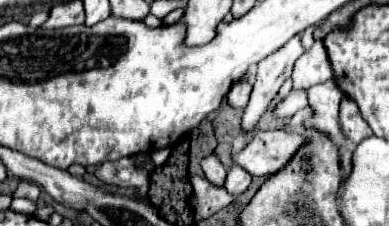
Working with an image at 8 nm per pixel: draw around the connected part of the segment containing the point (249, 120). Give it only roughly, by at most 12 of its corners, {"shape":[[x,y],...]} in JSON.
{"shape":[[300,35],[258,63],[242,131],[250,133],[306,49]]}

